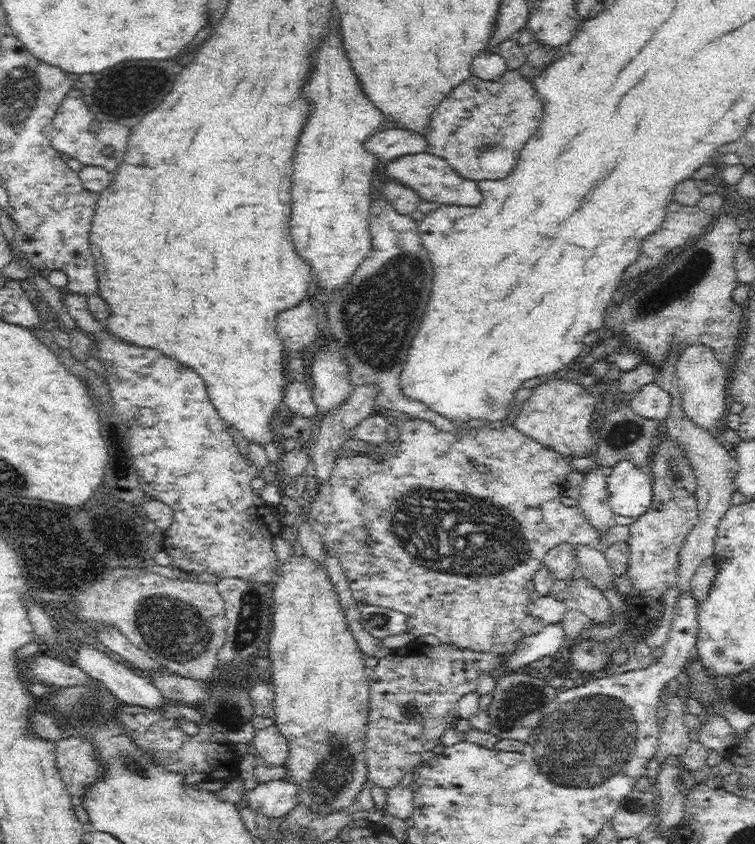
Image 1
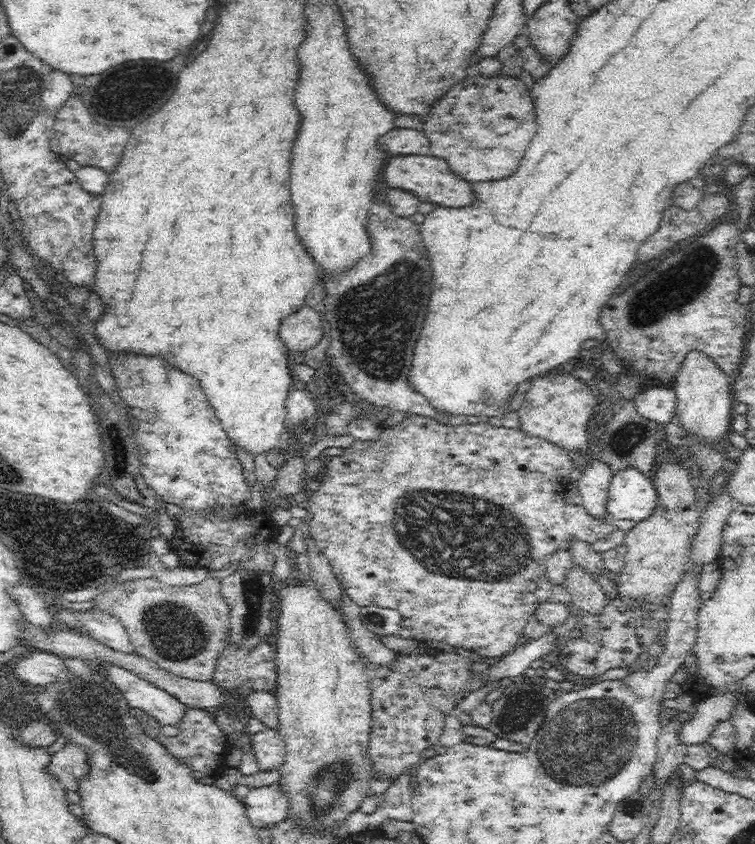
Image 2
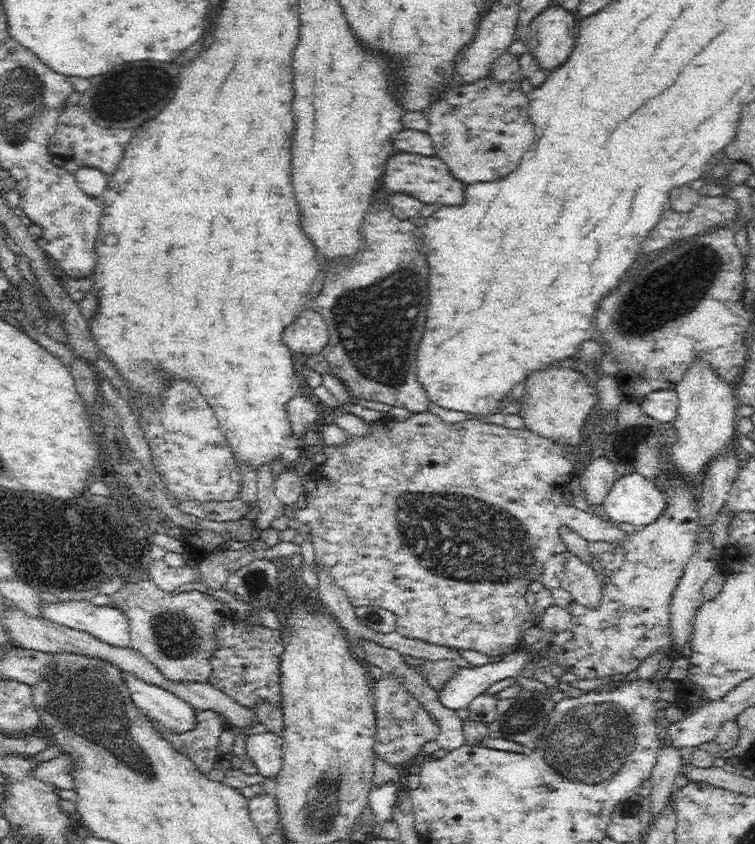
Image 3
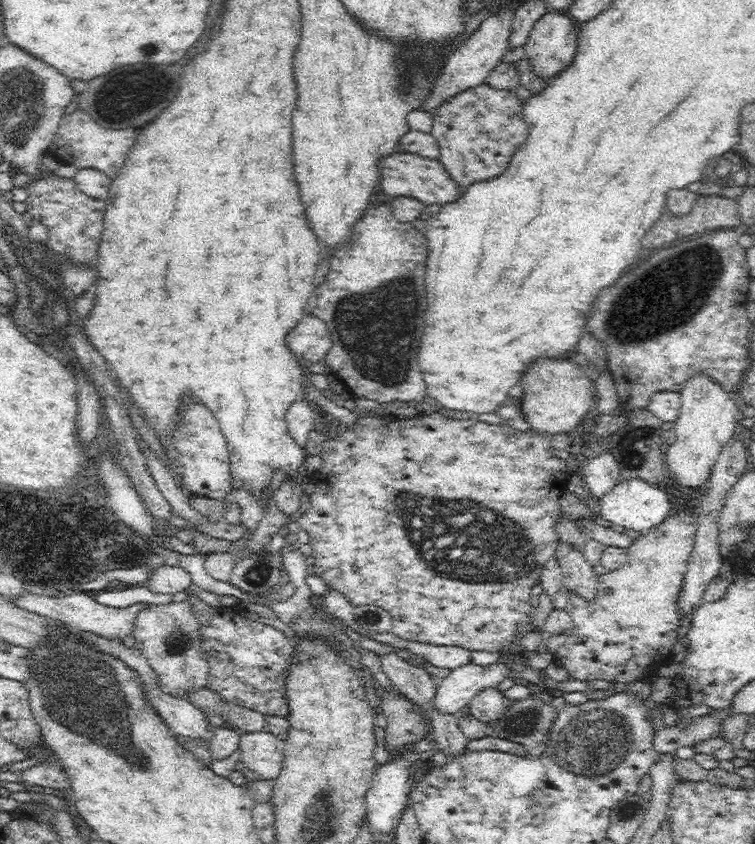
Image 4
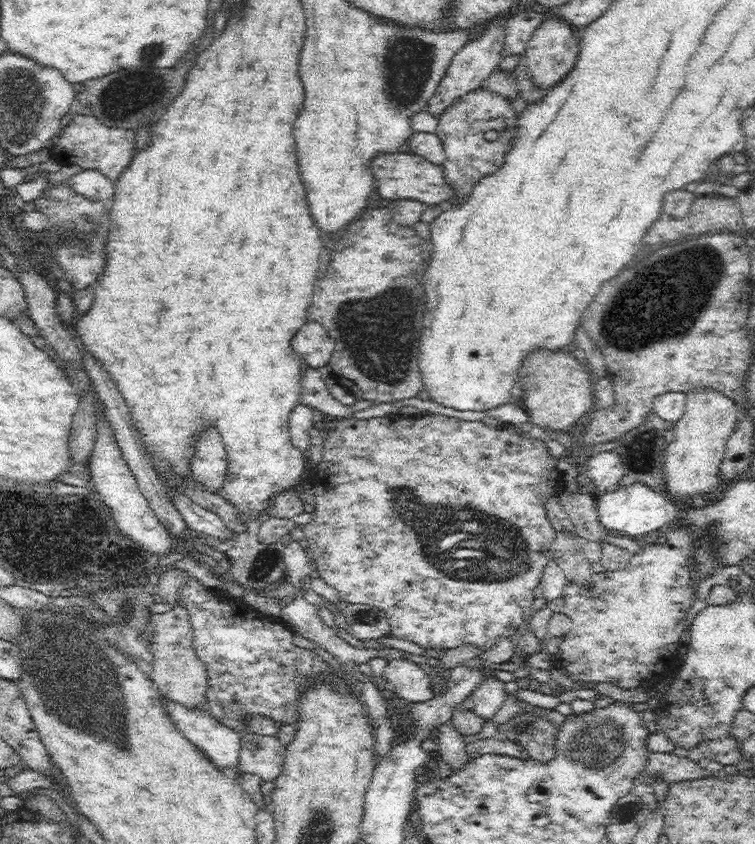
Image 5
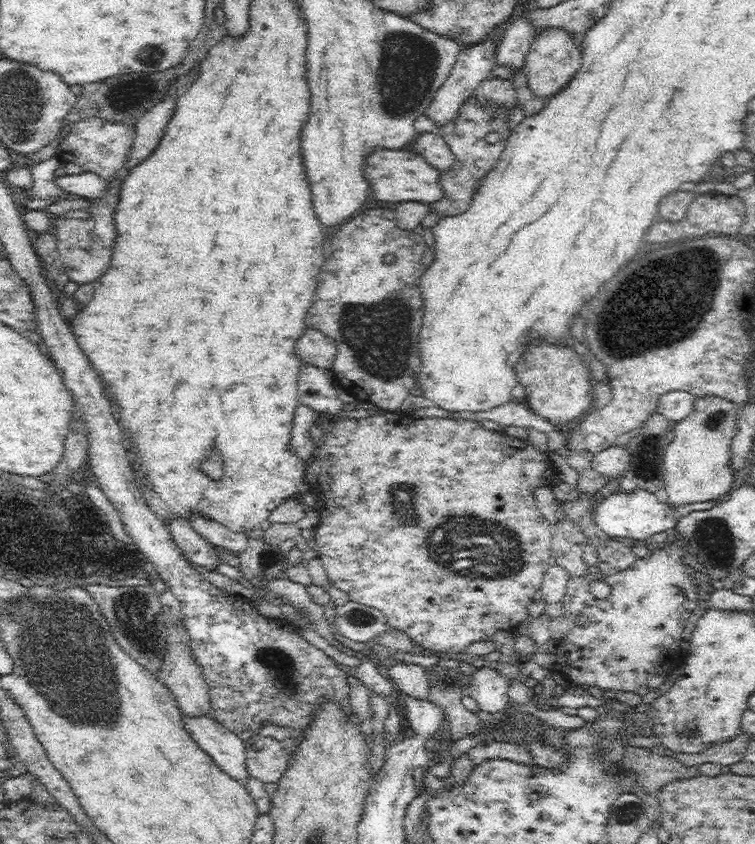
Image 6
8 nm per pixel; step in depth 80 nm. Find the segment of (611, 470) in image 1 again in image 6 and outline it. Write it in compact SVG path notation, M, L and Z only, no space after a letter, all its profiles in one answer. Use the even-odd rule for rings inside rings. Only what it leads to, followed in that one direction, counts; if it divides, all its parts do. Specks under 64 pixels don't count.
M637 486L630 488L630 490L622 489L616 494L610 494L602 500L598 500L595 506L595 516L597 525L605 533L634 539L644 539L669 528L676 528L679 520L673 505L668 501L658 500L658 496L654 492L650 492L649 489Z

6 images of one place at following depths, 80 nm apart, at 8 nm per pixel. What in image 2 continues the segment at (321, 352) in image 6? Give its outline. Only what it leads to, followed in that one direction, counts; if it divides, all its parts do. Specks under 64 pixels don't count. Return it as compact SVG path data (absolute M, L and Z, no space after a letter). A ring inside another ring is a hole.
M302 306L300 310L282 318L278 334L288 350L310 349L317 344L323 334L319 313L310 306Z

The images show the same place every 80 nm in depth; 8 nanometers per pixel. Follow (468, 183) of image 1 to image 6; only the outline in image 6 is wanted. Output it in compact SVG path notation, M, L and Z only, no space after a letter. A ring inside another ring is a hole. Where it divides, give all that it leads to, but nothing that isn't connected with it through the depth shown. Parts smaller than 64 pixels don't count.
M398 149L396 152L390 152L390 150L374 152L374 156L370 156L367 166L368 168L364 170L374 186L378 200L392 202L392 204L406 200L433 204L444 198L444 188L440 184L442 170L434 168L434 165L424 160L424 157L418 153L402 149Z

